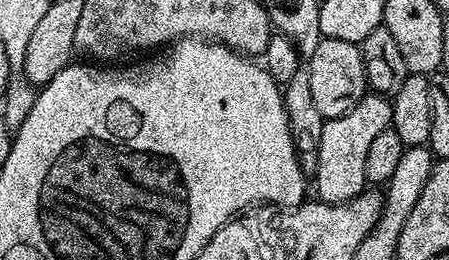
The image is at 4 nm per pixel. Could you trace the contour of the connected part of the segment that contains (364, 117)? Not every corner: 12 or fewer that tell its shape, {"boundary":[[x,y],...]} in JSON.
{"boundary":[[367,93],[323,122],[321,202],[347,203],[368,184],[368,149],[392,121],[384,95]]}

